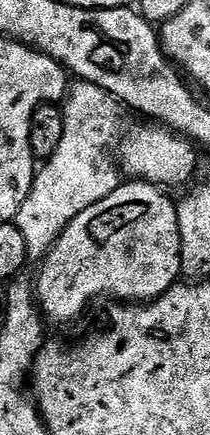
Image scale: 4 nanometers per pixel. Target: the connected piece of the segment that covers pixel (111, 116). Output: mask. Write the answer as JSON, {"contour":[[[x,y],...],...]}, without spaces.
{"contour":[[[78,80],[69,87],[68,97],[65,99],[61,111],[64,116],[64,140],[60,140],[60,148],[56,148],[54,155],[43,165],[46,167],[43,170],[41,167],[35,173],[34,183],[28,192],[28,200],[24,200],[16,219],[17,228],[23,234],[24,244],[27,245],[29,257],[34,260],[45,258],[56,244],[58,237],[68,228],[68,224],[72,224],[72,220],[76,220],[76,216],[80,216],[80,212],[84,212],[84,208],[92,208],[92,204],[96,204],[100,200],[104,200],[104,196],[116,192],[116,188],[121,186],[124,181],[114,151],[124,134],[122,103],[112,97],[104,88],[91,82]]]}

